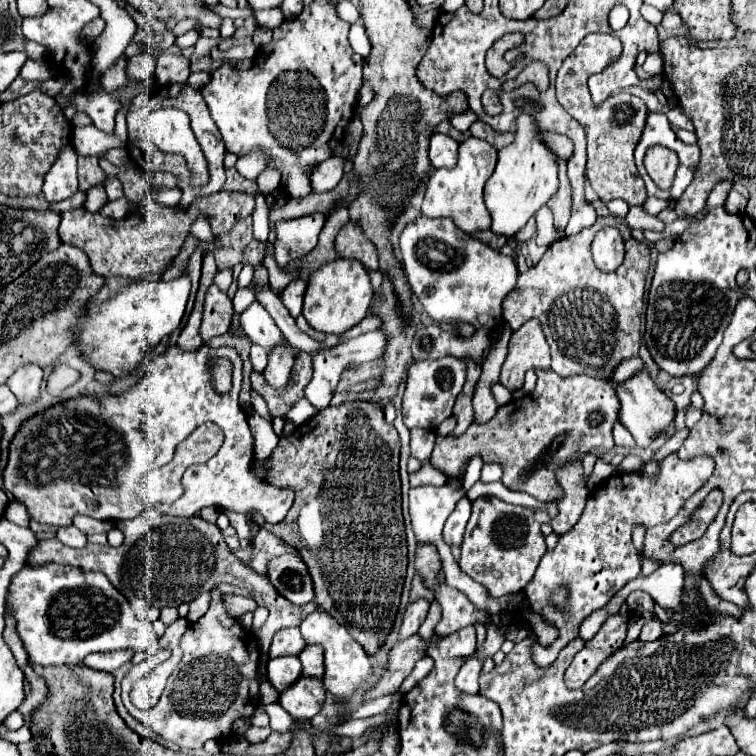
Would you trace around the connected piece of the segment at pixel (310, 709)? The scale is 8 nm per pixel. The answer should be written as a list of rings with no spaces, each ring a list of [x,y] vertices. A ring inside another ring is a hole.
[[[300,676],[290,688],[280,694],[280,706],[294,718],[314,718],[324,704],[326,690],[320,678]]]

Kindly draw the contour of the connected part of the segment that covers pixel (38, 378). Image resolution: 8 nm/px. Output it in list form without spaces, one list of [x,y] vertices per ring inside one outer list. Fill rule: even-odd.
[[[26,364],[10,376],[8,386],[16,394],[20,404],[30,404],[40,396],[42,376],[44,376],[44,370],[34,364]]]

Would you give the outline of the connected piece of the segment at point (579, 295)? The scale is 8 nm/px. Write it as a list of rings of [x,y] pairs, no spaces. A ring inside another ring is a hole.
[[[606,216],[598,218],[592,228],[586,228],[576,236],[566,236],[550,244],[542,260],[534,268],[518,276],[514,292],[510,292],[510,296],[506,296],[506,300],[502,302],[502,318],[512,326],[512,330],[518,330],[530,318],[540,320],[540,326],[552,350],[552,370],[564,376],[588,374],[592,378],[606,380],[618,362],[636,356],[640,348],[640,318],[644,312],[644,288],[650,264],[650,250],[644,242],[634,240],[630,232],[624,232],[624,238],[628,238],[628,250],[622,266],[608,274],[600,272],[592,260],[590,244],[594,234],[606,224],[612,224],[616,228],[622,226],[620,222],[616,222],[614,216]]]

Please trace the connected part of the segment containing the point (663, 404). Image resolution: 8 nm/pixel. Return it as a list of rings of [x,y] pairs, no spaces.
[[[646,370],[636,372],[632,378],[620,382],[616,386],[616,396],[620,400],[618,420],[620,420],[620,424],[624,424],[628,428],[628,432],[634,436],[638,446],[648,446],[674,420],[674,414],[676,414],[674,402],[656,386],[656,382],[650,378],[650,374]]]

